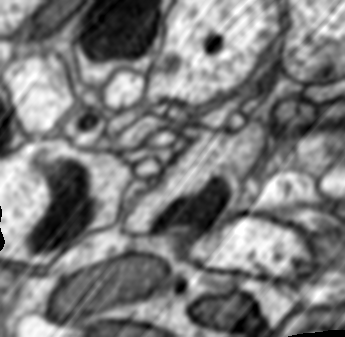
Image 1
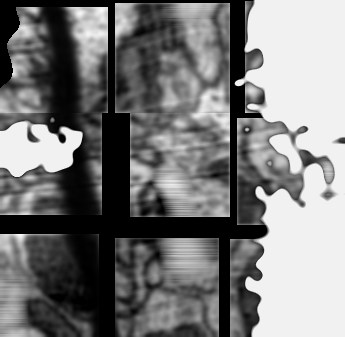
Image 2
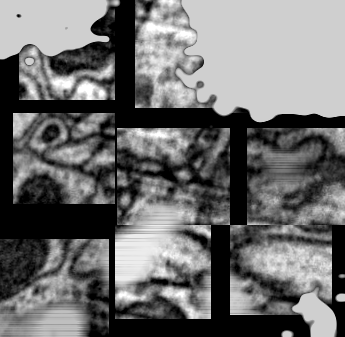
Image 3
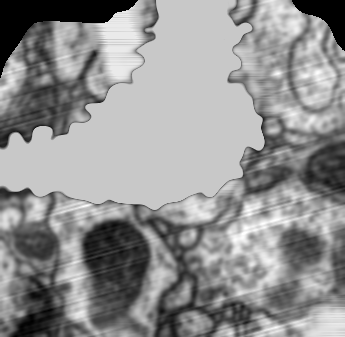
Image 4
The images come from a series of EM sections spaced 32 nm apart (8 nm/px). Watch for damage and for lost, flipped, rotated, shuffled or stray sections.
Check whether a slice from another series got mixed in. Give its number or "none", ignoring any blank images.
4

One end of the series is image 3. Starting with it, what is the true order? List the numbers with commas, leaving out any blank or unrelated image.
3, 1, 2

